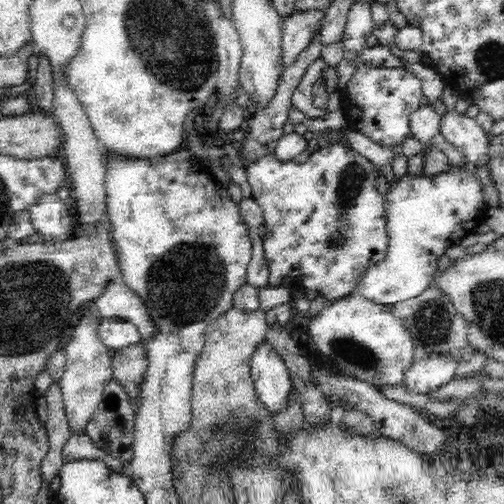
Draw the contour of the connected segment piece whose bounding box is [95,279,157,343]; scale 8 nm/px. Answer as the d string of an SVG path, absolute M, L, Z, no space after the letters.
M122 279L109 284L107 290L95 300L100 316L121 318L131 322L140 332L141 343L157 334L156 323L150 318L146 304Z

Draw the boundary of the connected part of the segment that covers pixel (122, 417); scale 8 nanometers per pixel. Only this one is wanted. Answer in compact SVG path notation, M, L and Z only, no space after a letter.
M113 379L110 383L106 384L103 392L103 400L98 406L96 413L87 422L85 431L90 440L104 450L104 452L110 454L110 456L114 456L114 458L130 462L132 454L134 454L134 449L132 449L134 418L135 408L130 403L130 396L127 396L121 384Z

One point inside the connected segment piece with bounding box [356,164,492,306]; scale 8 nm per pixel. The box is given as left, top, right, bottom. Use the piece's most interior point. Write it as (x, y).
(427, 214)

